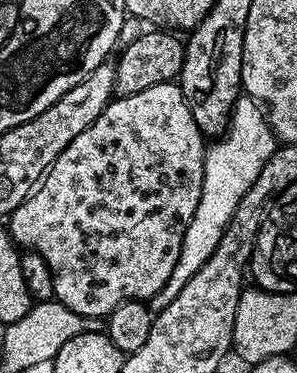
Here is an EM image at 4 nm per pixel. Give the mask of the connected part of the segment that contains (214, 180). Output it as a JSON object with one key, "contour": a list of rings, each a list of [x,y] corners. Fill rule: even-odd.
{"contour":[[[249,97],[239,98],[234,104],[234,113],[228,130],[217,141],[209,144],[206,152],[206,164],[202,177],[202,192],[198,202],[198,211],[192,213],[192,221],[188,221],[188,229],[184,233],[184,241],[180,245],[180,257],[176,261],[176,269],[172,269],[172,277],[153,297],[148,300],[151,311],[163,311],[184,289],[184,285],[212,257],[212,249],[220,245],[220,237],[232,217],[236,213],[236,205],[240,205],[240,197],[252,189],[252,181],[260,177],[260,169],[272,157],[276,146],[276,136],[264,118],[259,104]]]}

